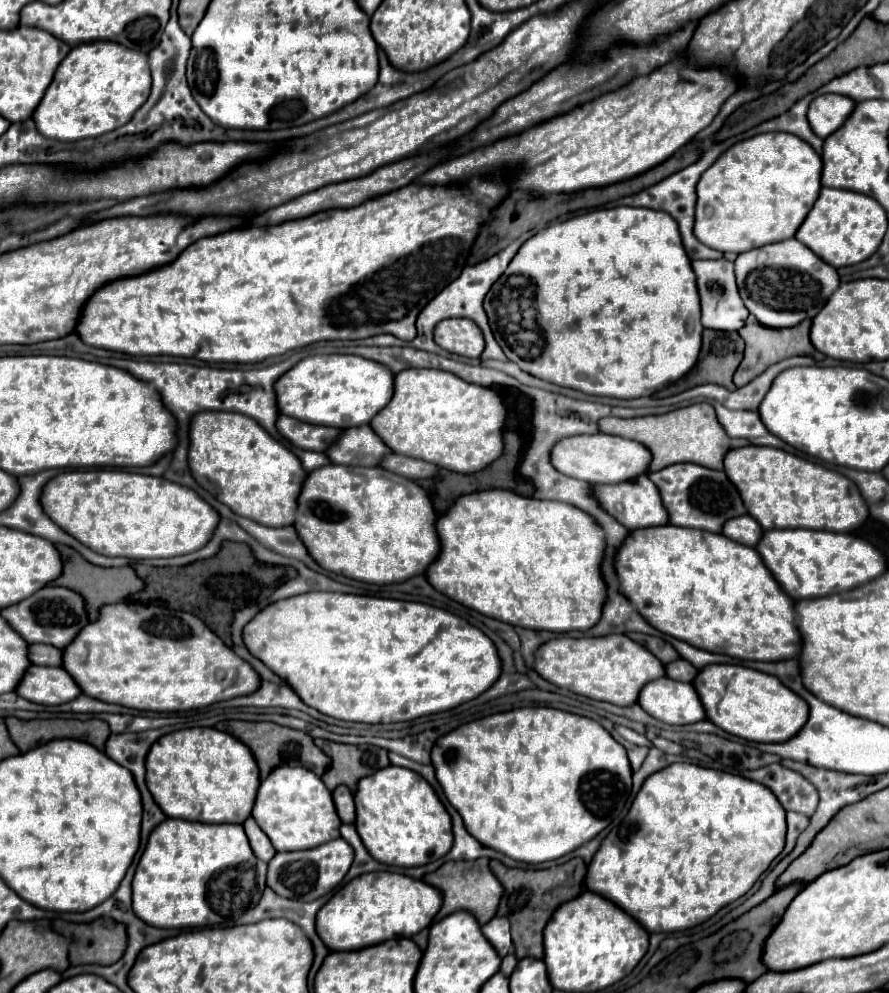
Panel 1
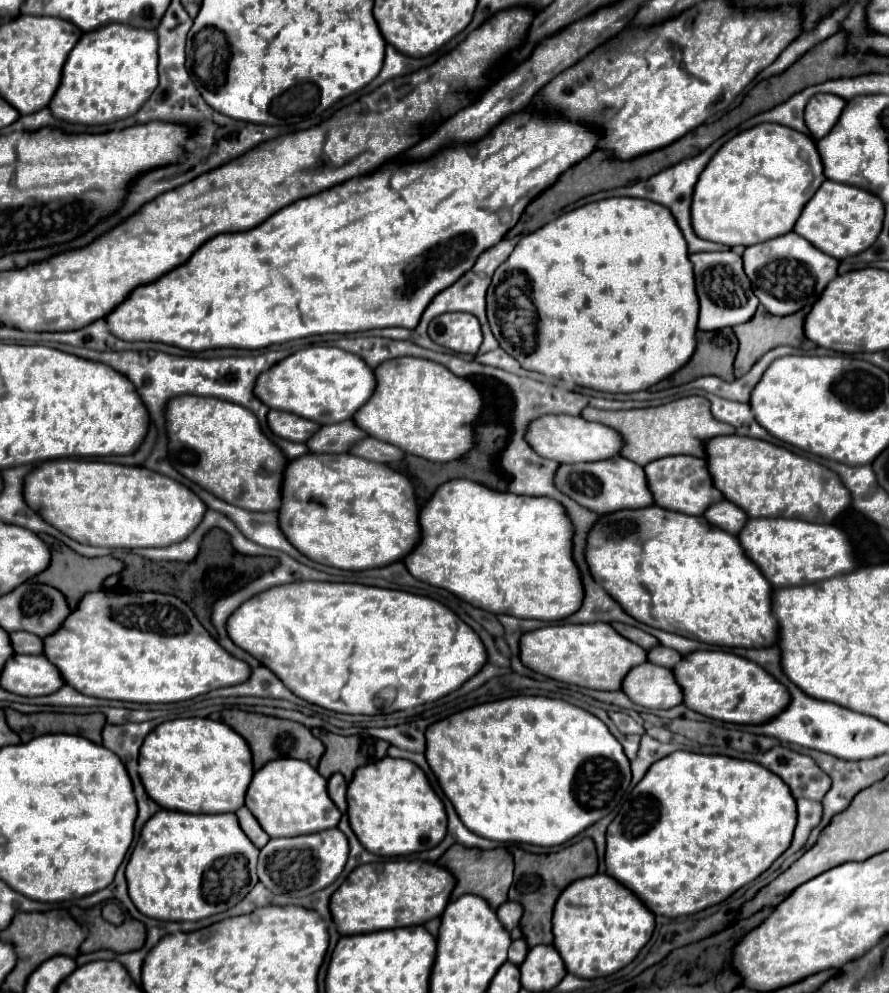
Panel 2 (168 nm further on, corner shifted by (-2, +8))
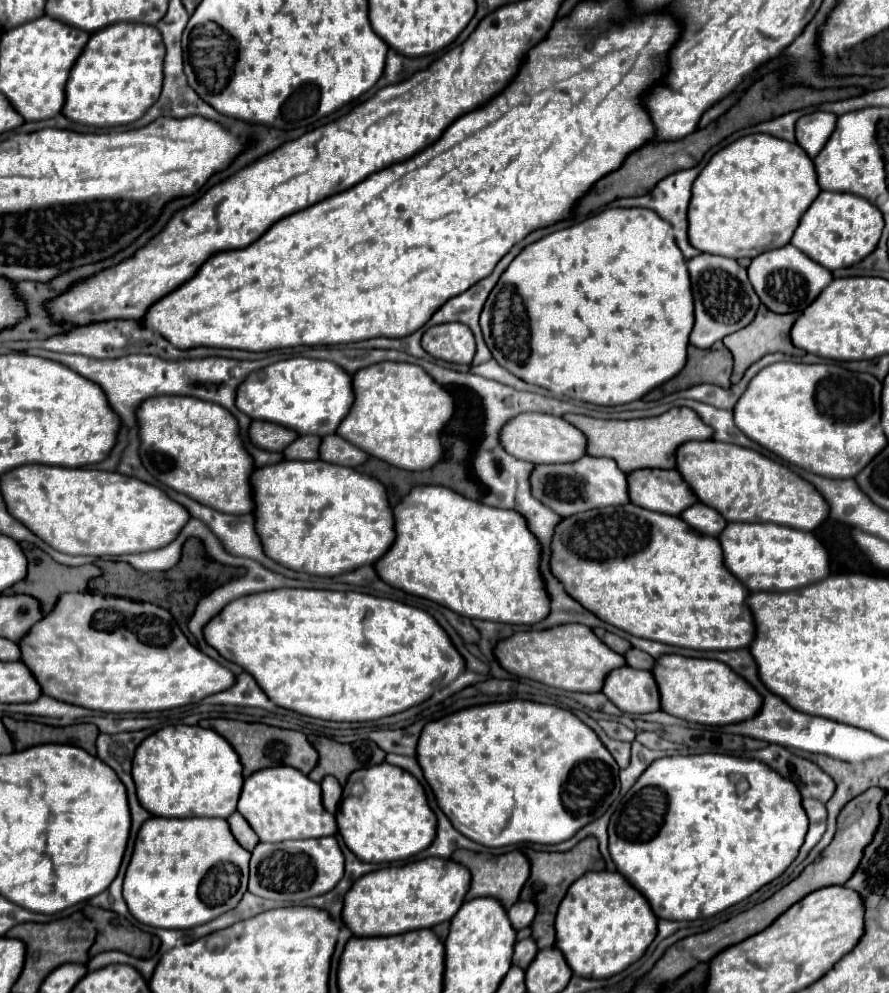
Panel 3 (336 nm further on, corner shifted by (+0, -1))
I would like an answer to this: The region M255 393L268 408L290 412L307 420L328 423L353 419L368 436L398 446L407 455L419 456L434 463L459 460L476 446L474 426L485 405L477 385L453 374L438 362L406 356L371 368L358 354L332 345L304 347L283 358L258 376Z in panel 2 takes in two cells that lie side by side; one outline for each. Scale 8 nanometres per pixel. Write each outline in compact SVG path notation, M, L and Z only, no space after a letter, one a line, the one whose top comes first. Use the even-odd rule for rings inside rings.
M310 346L283 358L260 374L256 396L273 410L290 412L322 423L353 419L376 391L375 368L358 354L334 346Z
M418 357L396 358L375 368L376 391L372 399L353 417L359 427L383 442L398 446L407 455L419 456L434 463L447 463L463 458L476 446L476 420L484 408L485 401L477 385L466 378L450 372L446 366Z

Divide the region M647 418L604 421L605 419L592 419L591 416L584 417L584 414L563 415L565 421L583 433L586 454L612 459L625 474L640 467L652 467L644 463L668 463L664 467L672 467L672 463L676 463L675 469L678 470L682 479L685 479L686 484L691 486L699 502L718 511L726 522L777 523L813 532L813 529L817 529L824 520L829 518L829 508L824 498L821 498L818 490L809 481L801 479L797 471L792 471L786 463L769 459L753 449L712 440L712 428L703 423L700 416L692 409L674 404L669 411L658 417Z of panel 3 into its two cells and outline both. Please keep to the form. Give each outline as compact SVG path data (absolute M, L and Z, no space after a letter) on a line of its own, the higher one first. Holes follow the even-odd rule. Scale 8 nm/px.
M674 404L669 411L658 417L647 418L604 421L605 419L592 419L591 416L584 417L584 414L563 415L565 421L583 433L586 454L612 459L625 474L640 467L652 467L644 463L668 463L664 467L672 467L672 463L676 463L675 454L680 445L687 441L707 441L712 438L712 428L703 423L700 416L686 406Z
M707 439L707 441L687 441L678 447L675 454L676 468L691 486L699 502L718 511L726 522L777 523L806 532L813 532L829 518L828 504L818 494L809 481L801 479L797 471L792 471L786 463L775 461L753 449L740 445Z

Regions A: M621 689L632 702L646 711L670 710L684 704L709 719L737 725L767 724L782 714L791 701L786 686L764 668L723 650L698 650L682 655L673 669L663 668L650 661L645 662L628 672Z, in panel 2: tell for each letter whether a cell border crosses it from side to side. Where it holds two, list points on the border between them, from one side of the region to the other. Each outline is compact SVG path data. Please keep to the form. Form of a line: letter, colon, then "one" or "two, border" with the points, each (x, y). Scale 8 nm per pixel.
A: two, border (673, 669), (673, 675), (684, 692), (684, 703)

